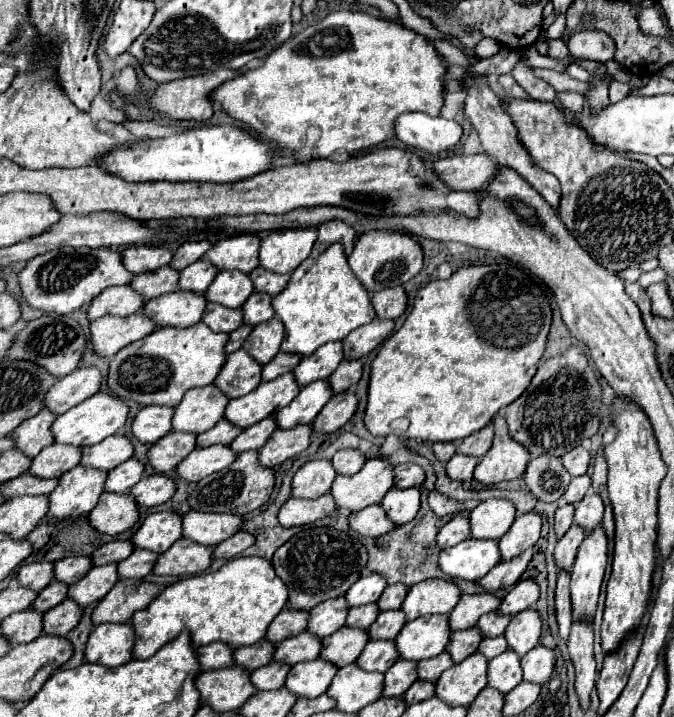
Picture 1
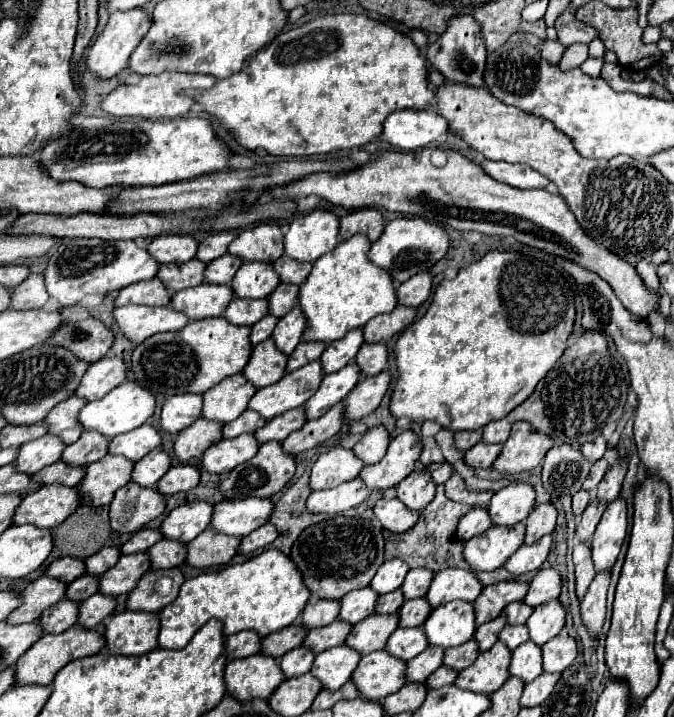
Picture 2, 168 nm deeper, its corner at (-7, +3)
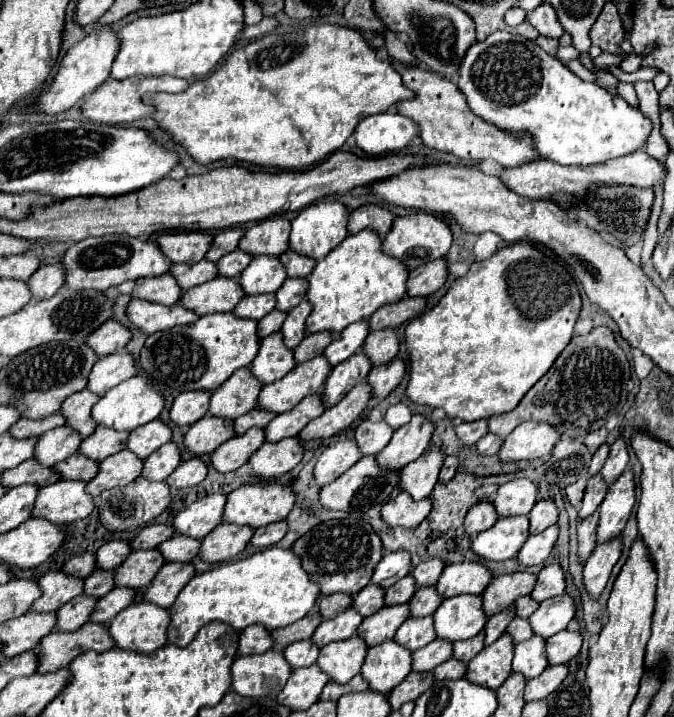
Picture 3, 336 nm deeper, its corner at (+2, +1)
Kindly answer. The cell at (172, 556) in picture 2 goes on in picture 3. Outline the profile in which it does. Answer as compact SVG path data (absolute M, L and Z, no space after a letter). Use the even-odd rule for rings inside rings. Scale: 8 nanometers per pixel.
M174 535L172 539L164 541L158 551L164 555L166 561L192 561L200 553L200 541L188 535Z

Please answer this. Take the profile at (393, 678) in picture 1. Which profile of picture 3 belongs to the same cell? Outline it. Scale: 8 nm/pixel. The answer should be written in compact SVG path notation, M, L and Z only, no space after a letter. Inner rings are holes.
M434 639L432 643L428 643L422 649L414 651L414 663L412 669L414 671L432 671L434 667L438 667L440 663L448 661L452 657L452 643L444 641L444 639Z

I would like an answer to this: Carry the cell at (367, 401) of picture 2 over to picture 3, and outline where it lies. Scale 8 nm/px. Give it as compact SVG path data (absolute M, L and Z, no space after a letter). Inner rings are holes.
M394 357L390 363L372 367L368 375L368 383L372 385L372 395L378 399L384 399L392 389L396 389L406 373L406 363L400 357Z

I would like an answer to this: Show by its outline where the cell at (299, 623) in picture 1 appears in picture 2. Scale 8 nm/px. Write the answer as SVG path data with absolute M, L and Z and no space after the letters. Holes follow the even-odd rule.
M311 599L301 617L299 617L299 623L301 625L307 625L307 629L315 629L315 627L323 627L323 625L329 625L337 619L339 615L339 601L333 601L333 599Z

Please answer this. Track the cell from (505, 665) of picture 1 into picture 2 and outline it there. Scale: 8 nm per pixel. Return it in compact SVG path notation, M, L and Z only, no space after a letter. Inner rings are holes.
M527 641L525 645L519 645L511 653L511 665L509 675L519 677L523 683L531 683L535 677L543 673L541 669L541 649L533 641Z

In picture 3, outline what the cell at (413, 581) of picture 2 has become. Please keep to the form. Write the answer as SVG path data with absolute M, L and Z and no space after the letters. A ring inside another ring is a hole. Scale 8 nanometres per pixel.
M428 559L424 563L420 563L418 567L412 569L412 577L416 579L418 587L424 585L434 585L438 581L438 575L442 573L446 563L442 563L442 559Z

